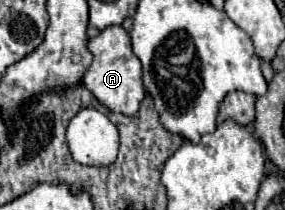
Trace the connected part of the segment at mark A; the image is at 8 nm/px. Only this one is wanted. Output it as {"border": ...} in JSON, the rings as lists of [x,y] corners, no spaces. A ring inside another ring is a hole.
{"border":[[[107,27],[97,37],[89,39],[89,51],[93,53],[93,63],[83,75],[83,85],[113,113],[135,115],[143,97],[147,95],[143,85],[141,63],[131,49],[131,37],[123,27]]]}

